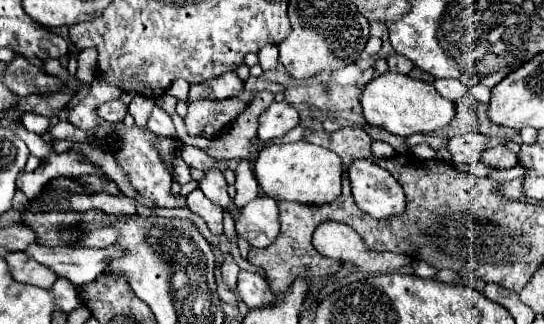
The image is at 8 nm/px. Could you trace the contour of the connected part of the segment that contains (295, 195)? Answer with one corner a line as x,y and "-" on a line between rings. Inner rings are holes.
310,142
272,144
258,152
254,160
254,176
264,196
278,202
296,202
306,206
322,206
334,202
340,196
342,160
328,148
320,148

